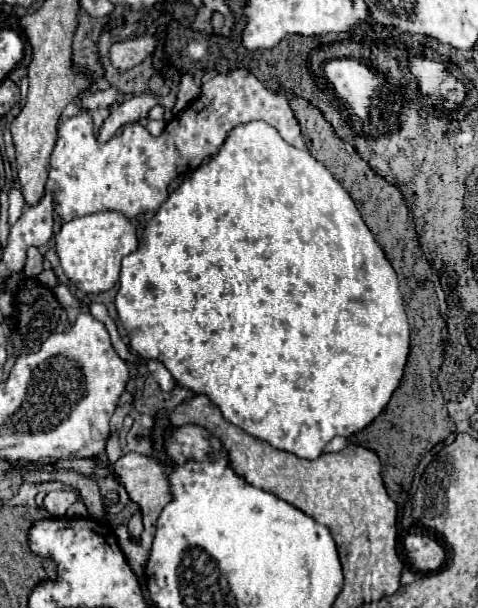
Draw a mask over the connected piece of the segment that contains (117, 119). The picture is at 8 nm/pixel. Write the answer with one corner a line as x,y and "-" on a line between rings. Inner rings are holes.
135,95
127,101
123,101
111,115
109,119
103,123
101,131
99,131
99,141
109,141
115,131
127,123
137,123
147,119
147,113
157,105
155,95

